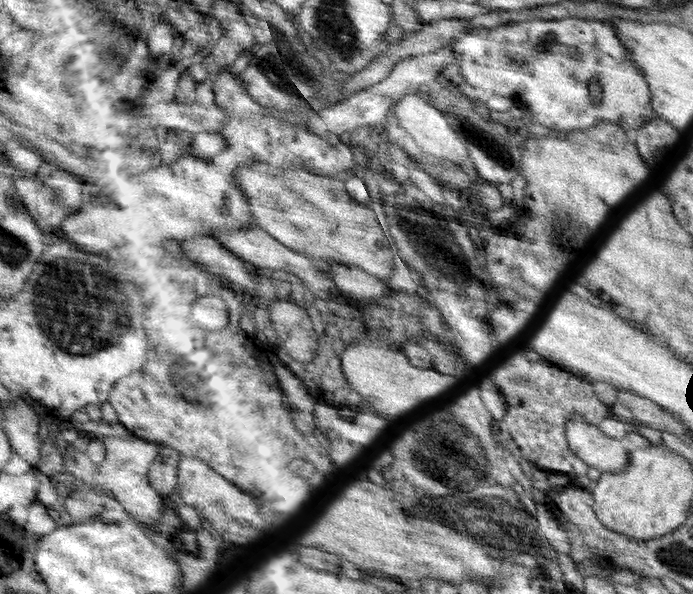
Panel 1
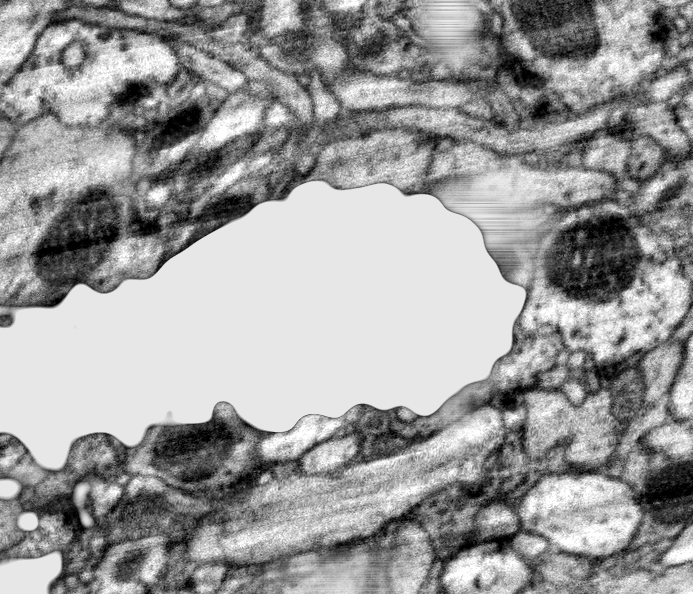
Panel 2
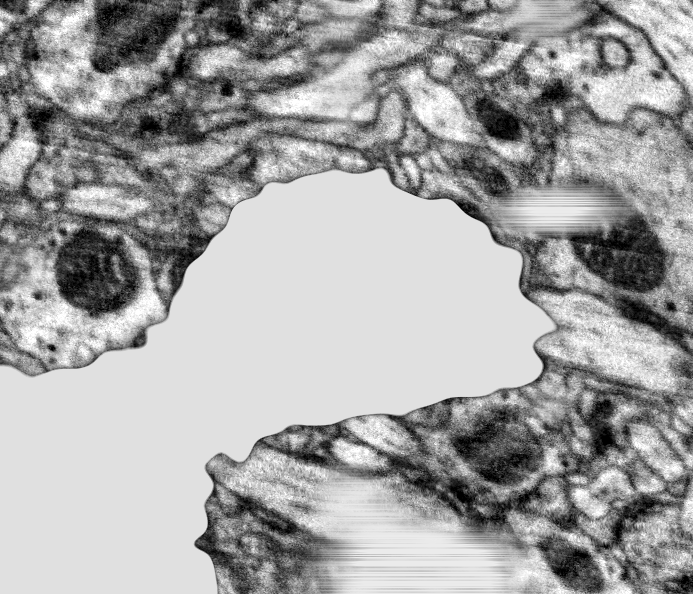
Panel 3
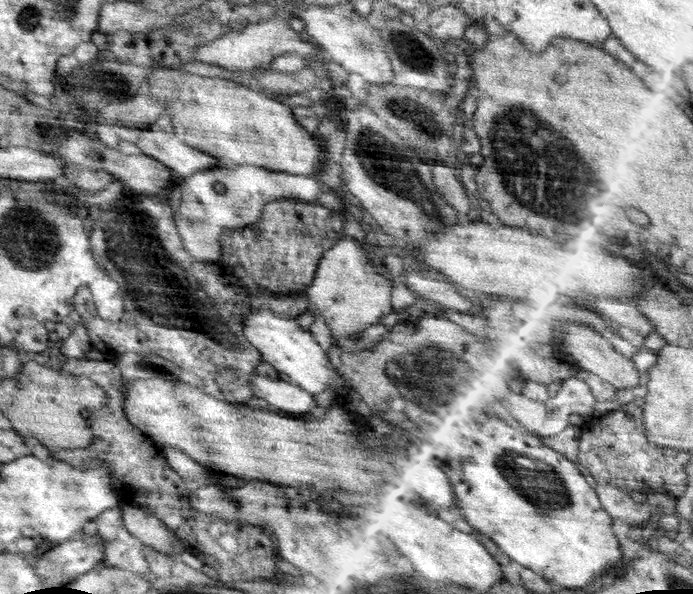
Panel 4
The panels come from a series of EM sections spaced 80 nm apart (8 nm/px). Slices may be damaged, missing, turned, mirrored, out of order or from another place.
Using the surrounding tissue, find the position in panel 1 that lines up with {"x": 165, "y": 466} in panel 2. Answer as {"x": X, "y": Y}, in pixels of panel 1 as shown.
{"x": 471, "y": 472}

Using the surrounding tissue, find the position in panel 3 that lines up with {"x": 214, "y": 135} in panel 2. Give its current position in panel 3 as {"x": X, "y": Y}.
{"x": 477, "y": 139}

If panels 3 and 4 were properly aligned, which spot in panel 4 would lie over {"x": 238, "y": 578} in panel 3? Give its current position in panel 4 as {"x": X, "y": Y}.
{"x": 192, "y": 532}

